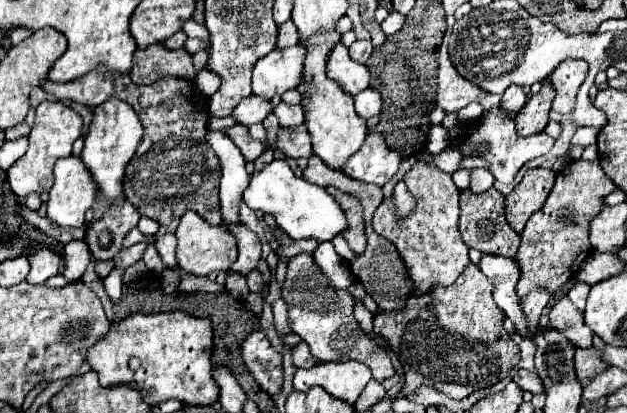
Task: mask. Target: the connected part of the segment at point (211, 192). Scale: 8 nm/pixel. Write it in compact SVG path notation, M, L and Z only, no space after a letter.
M99 67L71 83L41 83L43 91L57 99L71 99L85 105L99 105L105 97L119 97L131 103L145 127L143 141L125 171L125 197L141 215L169 225L187 209L199 213L207 223L221 225L219 213L219 159L205 141L207 133L207 97L203 97L191 81L163 77L151 85L135 85L129 75L111 75Z

